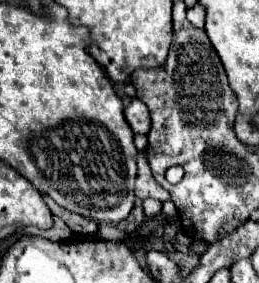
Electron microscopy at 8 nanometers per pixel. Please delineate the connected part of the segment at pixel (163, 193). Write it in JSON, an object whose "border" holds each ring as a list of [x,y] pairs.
{"border":[[[143,152],[137,154],[137,168],[139,168],[139,172],[137,172],[135,196],[141,198],[141,200],[143,198],[155,198],[155,200],[161,200],[161,202],[169,200],[169,192],[155,182],[155,178],[151,174],[151,168],[149,168],[147,158],[145,158]]]}

